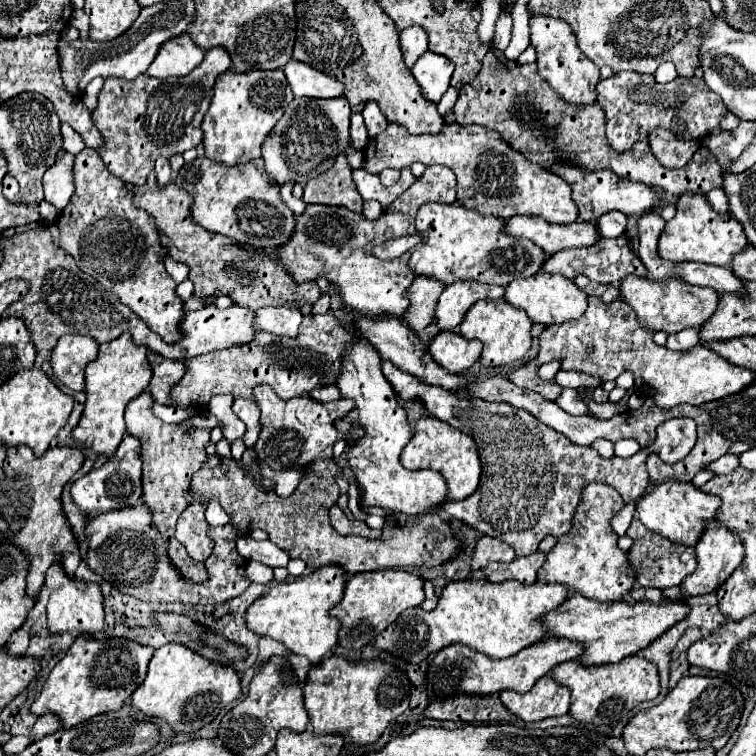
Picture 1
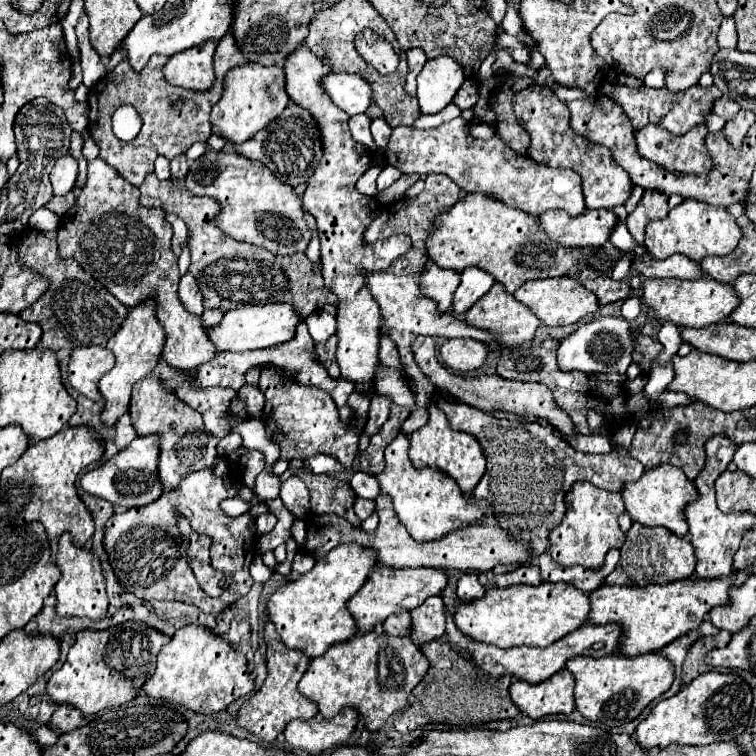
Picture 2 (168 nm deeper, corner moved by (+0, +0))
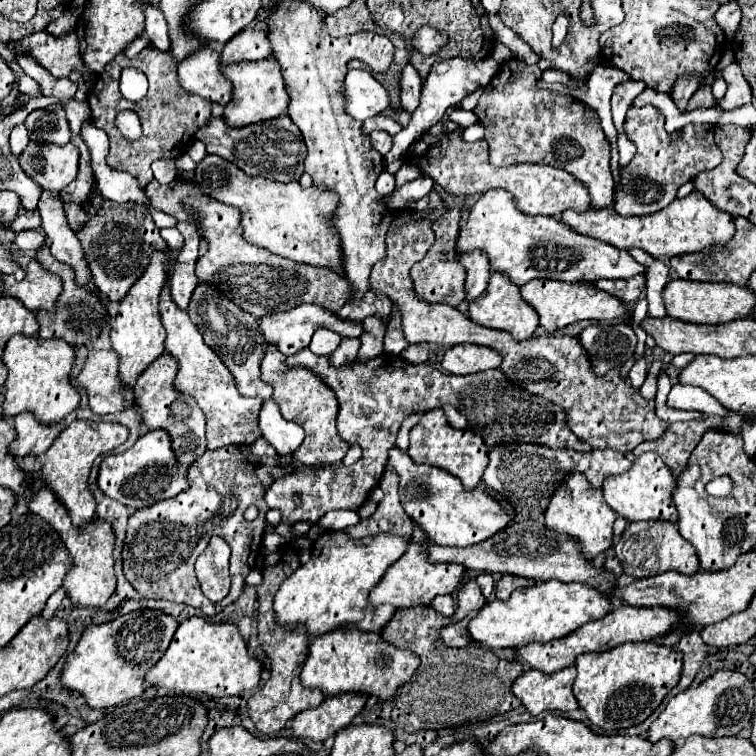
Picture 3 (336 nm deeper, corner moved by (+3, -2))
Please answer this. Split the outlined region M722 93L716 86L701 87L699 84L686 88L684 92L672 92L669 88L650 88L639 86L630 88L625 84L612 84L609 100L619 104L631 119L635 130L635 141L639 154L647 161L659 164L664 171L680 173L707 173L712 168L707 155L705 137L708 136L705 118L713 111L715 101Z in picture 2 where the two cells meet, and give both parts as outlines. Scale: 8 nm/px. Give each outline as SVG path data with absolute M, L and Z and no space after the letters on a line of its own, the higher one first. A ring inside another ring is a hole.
M613 83L612 89L608 93L609 100L619 104L622 111L625 111L625 114L631 119L635 131L639 131L647 124L656 124L676 136L690 132L698 124L705 123L707 114L712 113L715 101L720 100L721 96L722 93L716 86L706 88L699 84L686 88L684 92L672 92L666 87L650 88L644 85L639 88L630 88L625 84Z
M647 124L639 131L635 131L635 141L639 154L644 156L647 161L659 164L664 171L680 173L707 173L712 168L711 158L707 155L705 147L705 137L708 136L707 126L698 124L690 132L676 136L668 132L666 128L656 124Z

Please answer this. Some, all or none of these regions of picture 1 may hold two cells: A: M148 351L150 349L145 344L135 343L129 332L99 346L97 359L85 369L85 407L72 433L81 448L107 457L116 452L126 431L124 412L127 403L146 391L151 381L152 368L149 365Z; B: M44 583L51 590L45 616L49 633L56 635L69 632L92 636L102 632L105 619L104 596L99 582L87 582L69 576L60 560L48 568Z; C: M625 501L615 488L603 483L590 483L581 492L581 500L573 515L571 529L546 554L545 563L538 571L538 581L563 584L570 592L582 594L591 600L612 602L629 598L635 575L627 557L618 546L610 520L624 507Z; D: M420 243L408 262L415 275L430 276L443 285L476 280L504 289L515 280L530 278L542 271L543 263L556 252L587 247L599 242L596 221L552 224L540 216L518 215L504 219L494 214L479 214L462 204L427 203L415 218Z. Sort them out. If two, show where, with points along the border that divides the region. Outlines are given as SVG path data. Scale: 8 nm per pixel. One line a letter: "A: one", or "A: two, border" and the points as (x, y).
A: one
B: one
C: one
D: two, border (507, 219), (504, 229), (509, 234), (530, 239), (549, 255)

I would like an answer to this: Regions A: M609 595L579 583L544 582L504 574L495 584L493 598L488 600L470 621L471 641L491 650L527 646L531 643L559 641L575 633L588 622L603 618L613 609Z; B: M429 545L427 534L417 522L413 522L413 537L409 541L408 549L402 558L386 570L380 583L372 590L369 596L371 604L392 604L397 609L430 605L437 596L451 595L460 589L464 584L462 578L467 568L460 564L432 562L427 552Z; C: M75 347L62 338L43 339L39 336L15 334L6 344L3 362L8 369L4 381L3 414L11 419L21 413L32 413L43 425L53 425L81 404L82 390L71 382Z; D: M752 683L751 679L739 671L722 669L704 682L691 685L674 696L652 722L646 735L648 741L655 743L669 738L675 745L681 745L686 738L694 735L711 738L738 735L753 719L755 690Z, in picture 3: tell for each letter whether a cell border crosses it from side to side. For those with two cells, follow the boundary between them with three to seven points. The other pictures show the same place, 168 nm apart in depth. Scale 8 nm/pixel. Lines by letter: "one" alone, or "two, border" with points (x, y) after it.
A: two, border (536, 583), (525, 588), (516, 589), (505, 600), (493, 598)
B: one
C: one
D: one

